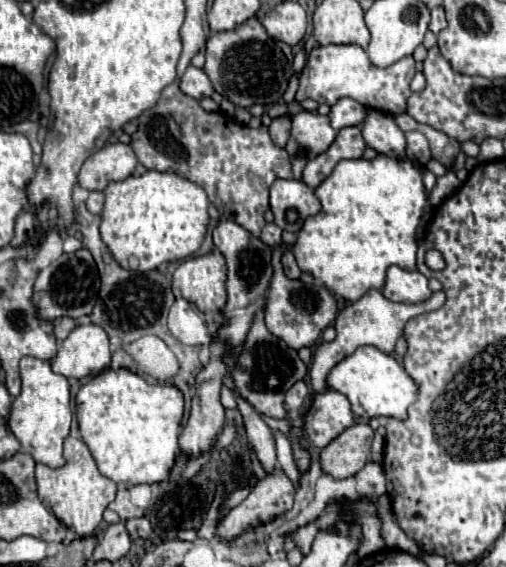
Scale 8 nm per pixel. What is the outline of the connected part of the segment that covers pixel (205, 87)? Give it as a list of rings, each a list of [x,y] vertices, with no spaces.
[[[188,65],[186,73],[182,75],[182,79],[180,79],[180,89],[182,89],[184,95],[194,97],[196,101],[200,101],[200,99],[204,99],[204,97],[210,97],[210,95],[214,93],[214,87],[212,87],[208,75],[206,75],[202,69],[194,67],[194,65]]]

